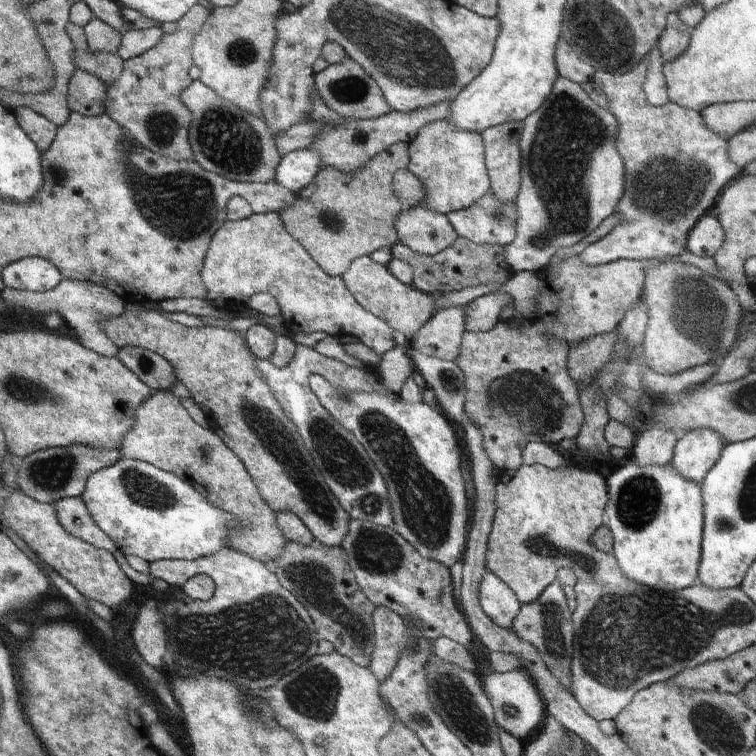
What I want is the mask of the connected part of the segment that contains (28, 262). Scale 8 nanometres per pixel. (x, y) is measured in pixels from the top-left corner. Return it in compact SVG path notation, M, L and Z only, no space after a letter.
M26 257L8 263L1 270L1 279L8 288L43 293L58 286L63 276L53 262L42 257Z

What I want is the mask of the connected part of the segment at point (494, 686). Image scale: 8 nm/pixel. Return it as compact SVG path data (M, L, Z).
M516 668L507 673L486 674L482 682L487 697L492 703L496 724L500 729L523 741L538 724L544 722L546 710L537 686L522 669Z

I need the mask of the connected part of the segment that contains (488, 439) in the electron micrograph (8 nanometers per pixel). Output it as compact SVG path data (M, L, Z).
M498 321L489 331L462 333L459 355L453 360L465 377L465 412L483 436L483 447L496 468L517 469L523 464L522 449L529 442L556 444L564 438L575 439L585 416L579 401L579 390L567 371L569 346L554 339L541 322L533 321L512 327Z

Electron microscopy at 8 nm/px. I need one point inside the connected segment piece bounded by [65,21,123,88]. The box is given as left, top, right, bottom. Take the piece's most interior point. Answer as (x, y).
(108, 67)

